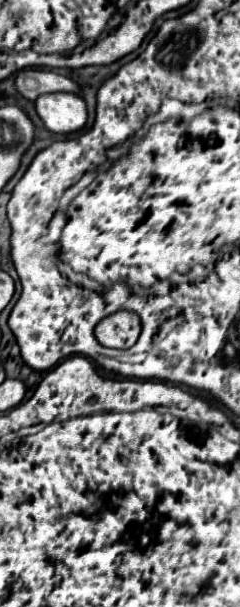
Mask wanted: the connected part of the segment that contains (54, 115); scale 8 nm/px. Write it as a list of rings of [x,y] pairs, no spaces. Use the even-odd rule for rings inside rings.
[[[51,93],[35,101],[37,113],[53,133],[75,133],[87,125],[85,101],[73,93]]]

